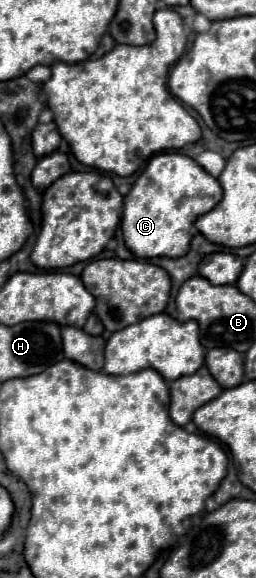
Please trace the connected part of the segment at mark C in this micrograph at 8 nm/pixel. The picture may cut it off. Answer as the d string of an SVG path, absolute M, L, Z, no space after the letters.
M163 152L155 154L141 176L135 180L133 188L125 196L125 208L123 208L123 222L121 230L125 236L125 246L139 258L155 258L155 256L169 256L169 258L181 258L189 252L191 242L191 228L193 222L203 214L215 208L223 196L221 184L217 178L213 178L207 170L203 170L195 160L191 160L185 154L177 152Z

